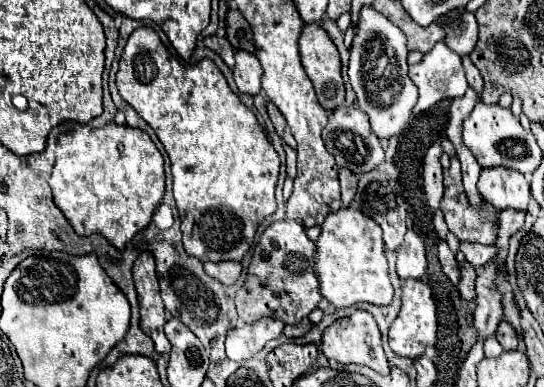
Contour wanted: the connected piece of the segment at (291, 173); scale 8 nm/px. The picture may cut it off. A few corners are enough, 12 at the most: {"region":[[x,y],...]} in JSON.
{"region":[[285,146],[286,172],[294,179],[297,175],[297,154]]}

